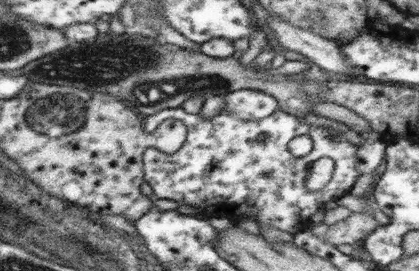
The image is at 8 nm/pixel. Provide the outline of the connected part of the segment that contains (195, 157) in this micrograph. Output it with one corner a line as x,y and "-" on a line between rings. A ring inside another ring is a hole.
167,108
147,115
145,119
145,133
153,133
157,126
165,119
180,119
187,127
186,140
178,151
165,154
153,147
148,147
143,154
144,181
153,189
155,198
173,199
179,204
186,203
199,208
208,218
227,218
237,222
237,218
246,218
250,212
259,226
268,225
277,227
295,235
299,231
308,229
311,216
325,203
343,197
353,187
360,173
357,171
357,146
349,143
341,136
332,136
332,133
323,126
311,126
297,120
298,116
291,115
282,109
258,119
257,121
243,121
234,116
228,109
222,109
215,117
205,119
199,114
185,112
183,108
-
259,135
267,135
265,142
257,141
-
298,135
308,135
312,139
313,149
305,157
295,157
288,150
288,143
-
321,157
334,159
332,178
317,191
309,191
305,187
306,177
309,175
311,164

